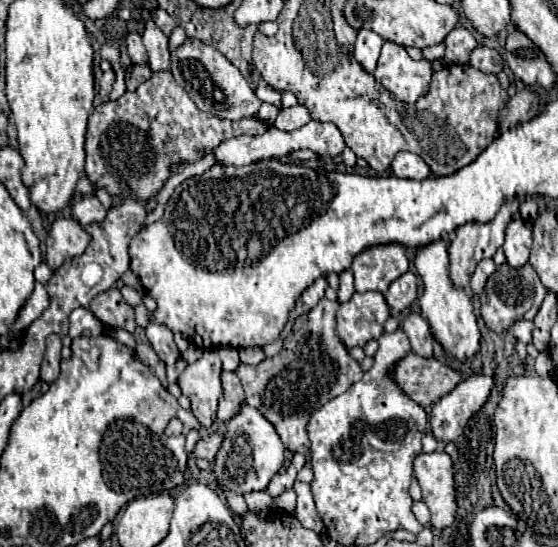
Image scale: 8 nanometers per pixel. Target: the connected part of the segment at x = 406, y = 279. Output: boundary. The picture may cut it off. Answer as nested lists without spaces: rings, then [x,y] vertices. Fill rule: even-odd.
[[[404,273],[402,277],[398,277],[390,289],[384,293],[388,307],[392,309],[392,315],[398,317],[398,313],[402,313],[404,309],[410,307],[410,303],[416,299],[418,295],[418,285],[416,285],[416,277],[414,273]]]

